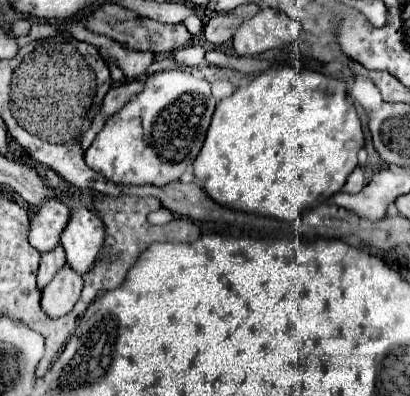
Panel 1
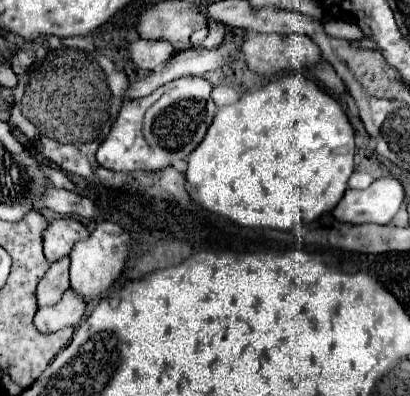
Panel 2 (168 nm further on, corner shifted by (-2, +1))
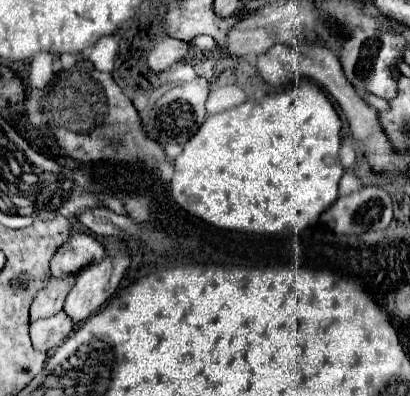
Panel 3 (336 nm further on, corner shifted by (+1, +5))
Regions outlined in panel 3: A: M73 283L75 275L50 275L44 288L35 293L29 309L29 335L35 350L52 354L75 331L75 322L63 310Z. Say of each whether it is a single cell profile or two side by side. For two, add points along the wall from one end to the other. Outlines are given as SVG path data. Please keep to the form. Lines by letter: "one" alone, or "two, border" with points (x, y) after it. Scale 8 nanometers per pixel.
A: two, border (62, 309), (48, 317), (29, 321)

